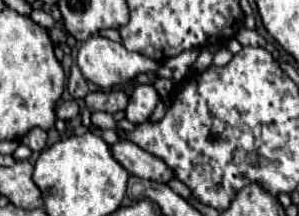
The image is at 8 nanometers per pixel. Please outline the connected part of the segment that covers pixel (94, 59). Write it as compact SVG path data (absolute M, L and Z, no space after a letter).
M90 37L82 43L80 51L78 51L78 57L76 57L76 63L84 75L84 79L92 81L94 85L98 87L114 87L114 85L122 85L126 81L130 81L134 75L138 73L148 73L148 71L154 71L158 65L156 61L140 55L140 53L130 53L122 43L118 41L110 41L106 37Z

